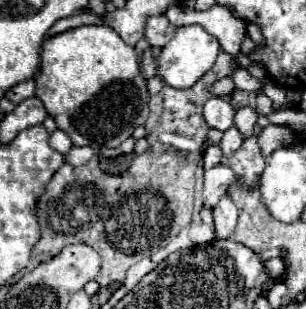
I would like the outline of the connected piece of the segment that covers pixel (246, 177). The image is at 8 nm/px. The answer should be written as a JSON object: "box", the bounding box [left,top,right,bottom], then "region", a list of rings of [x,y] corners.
{"box":[228,135,264,187],"region":[[[252,135],[244,139],[242,147],[228,159],[228,165],[234,169],[234,173],[238,175],[238,181],[244,187],[252,187],[260,177],[260,173],[264,171],[264,157],[258,147],[258,137]]]}

